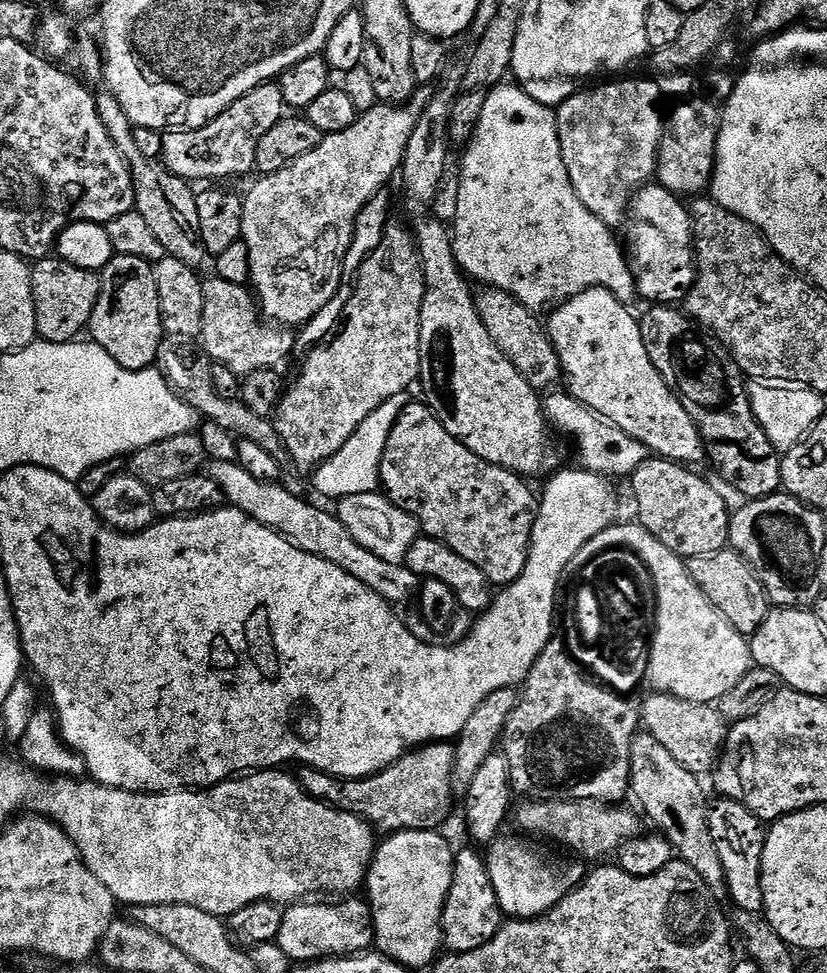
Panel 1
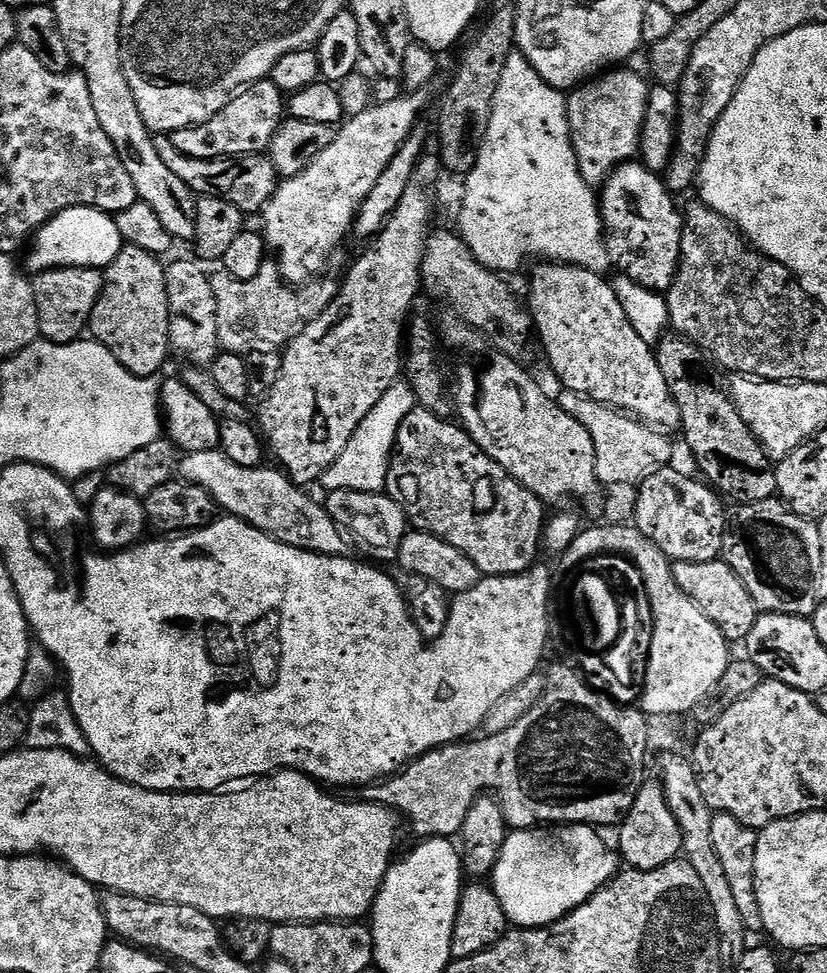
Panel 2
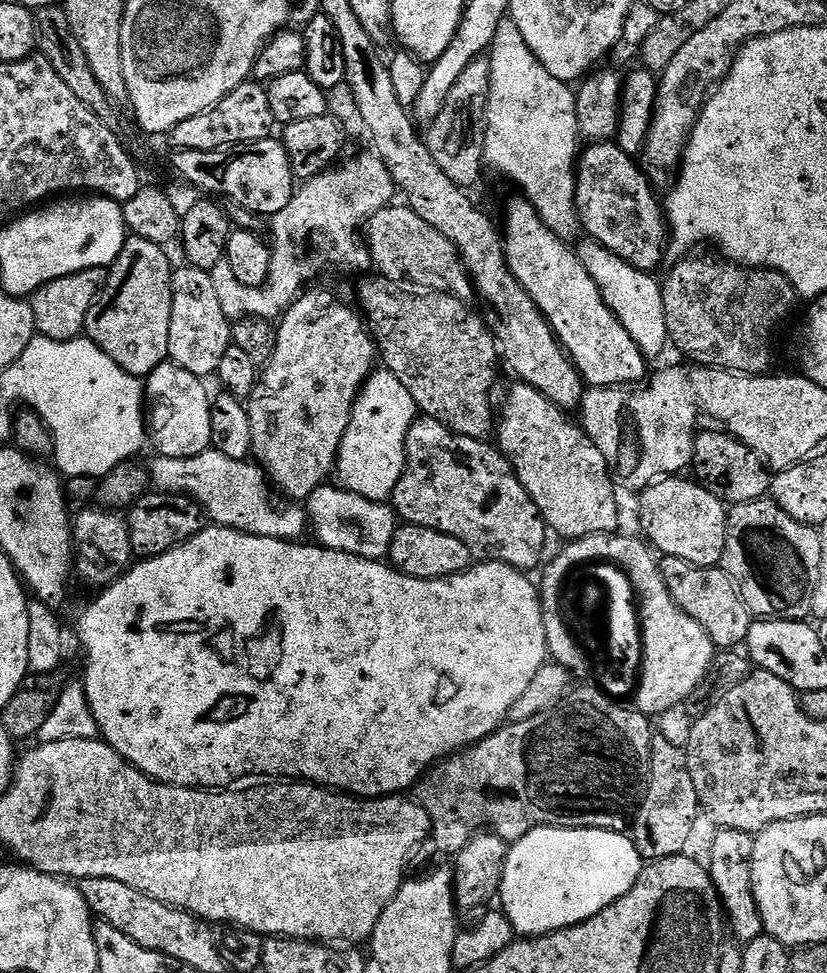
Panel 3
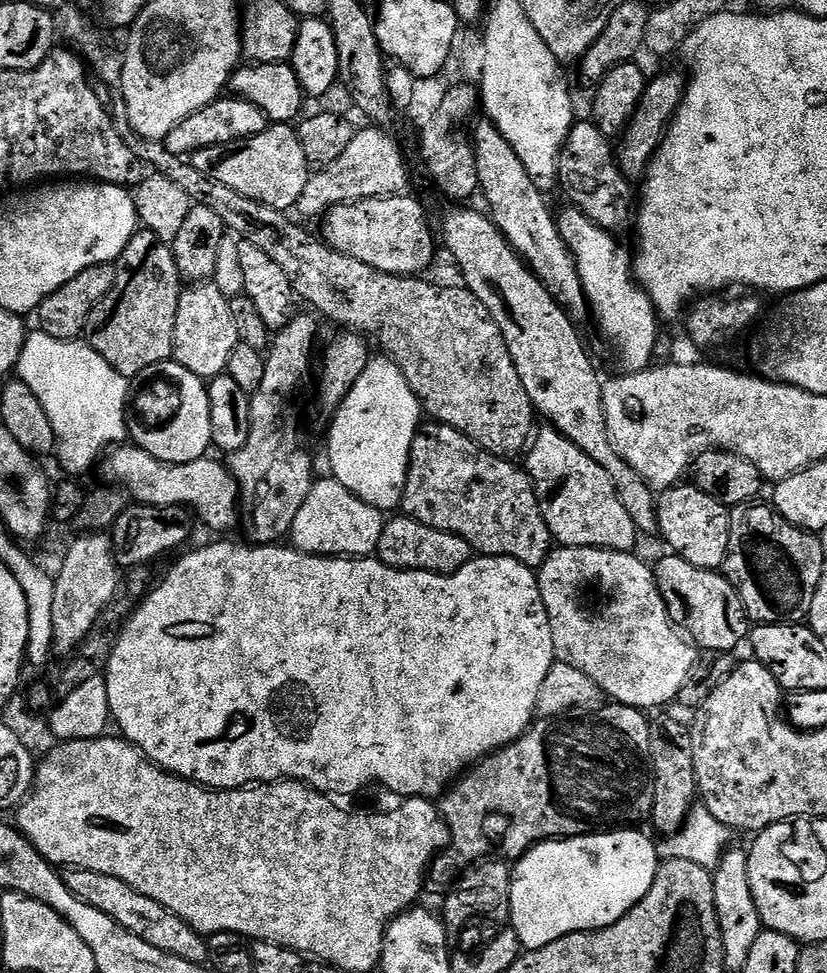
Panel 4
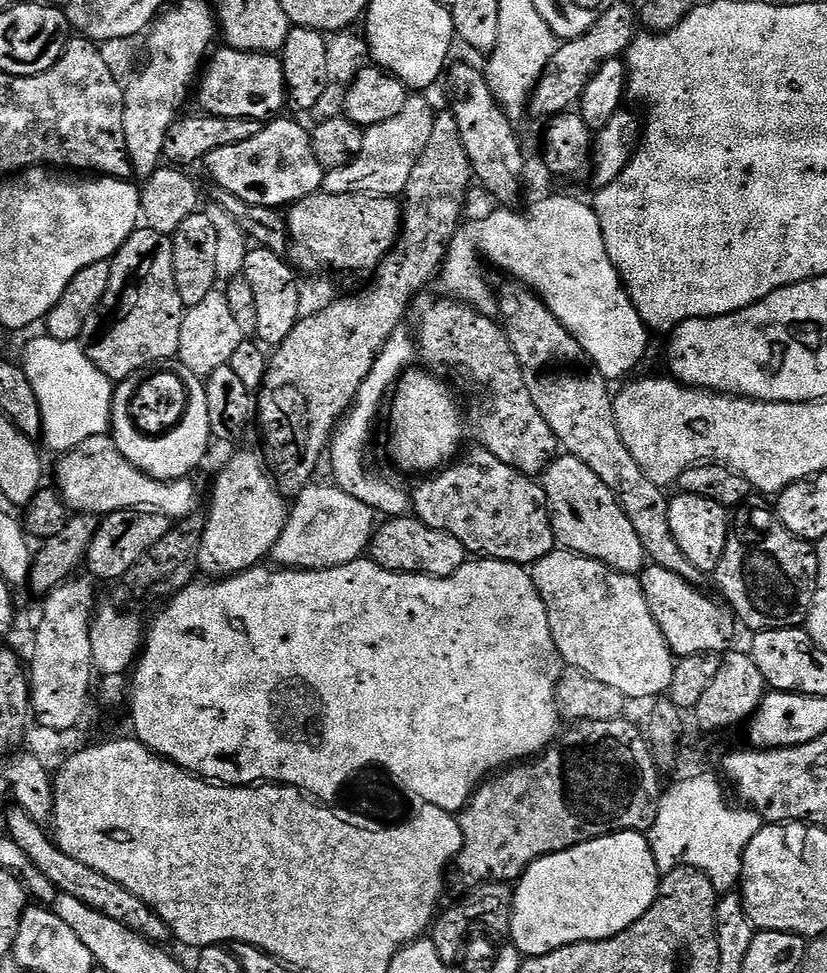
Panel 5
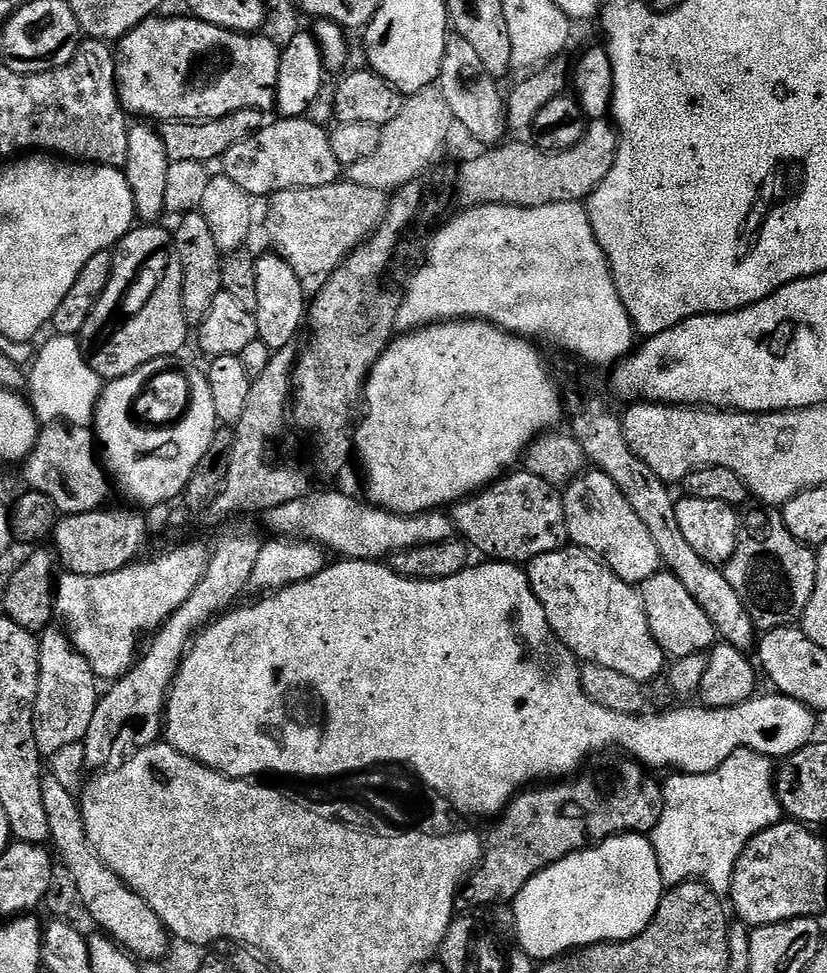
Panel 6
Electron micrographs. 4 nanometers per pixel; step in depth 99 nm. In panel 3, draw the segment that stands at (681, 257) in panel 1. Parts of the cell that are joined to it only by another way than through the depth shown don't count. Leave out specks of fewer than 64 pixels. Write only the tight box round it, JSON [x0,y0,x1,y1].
[576,142,670,272]

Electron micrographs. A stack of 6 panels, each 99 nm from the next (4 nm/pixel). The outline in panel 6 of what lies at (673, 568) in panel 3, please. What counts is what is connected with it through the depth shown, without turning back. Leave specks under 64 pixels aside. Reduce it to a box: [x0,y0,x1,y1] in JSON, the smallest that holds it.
[638,570,717,660]

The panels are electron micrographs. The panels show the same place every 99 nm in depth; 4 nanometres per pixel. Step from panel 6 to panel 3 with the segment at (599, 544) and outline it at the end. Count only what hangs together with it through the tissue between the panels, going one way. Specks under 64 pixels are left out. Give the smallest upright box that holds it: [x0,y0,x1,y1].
[494,382,620,541]

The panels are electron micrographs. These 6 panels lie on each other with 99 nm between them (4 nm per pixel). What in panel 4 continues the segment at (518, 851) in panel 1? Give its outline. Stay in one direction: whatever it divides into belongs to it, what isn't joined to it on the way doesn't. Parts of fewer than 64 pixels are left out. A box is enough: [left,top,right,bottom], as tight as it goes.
[508,830,662,950]

